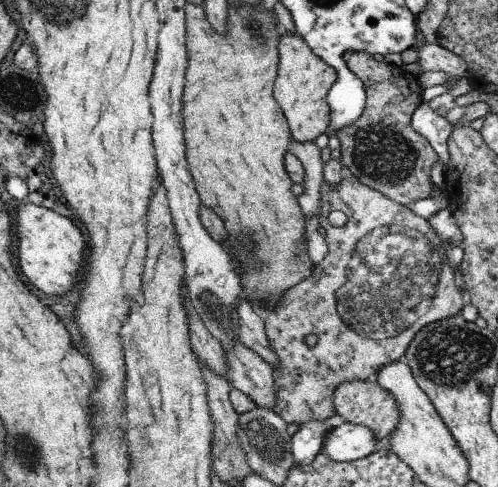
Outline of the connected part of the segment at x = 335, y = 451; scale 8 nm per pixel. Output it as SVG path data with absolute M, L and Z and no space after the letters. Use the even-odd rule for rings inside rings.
M343 423L326 435L322 453L336 462L355 461L376 450L377 436L366 425Z

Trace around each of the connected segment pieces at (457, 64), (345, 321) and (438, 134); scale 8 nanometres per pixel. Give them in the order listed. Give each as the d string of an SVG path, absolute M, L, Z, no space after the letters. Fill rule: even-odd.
M419 41L417 46L421 67L419 75L424 71L442 71L452 78L462 78L467 74L466 62L453 51L446 50L441 43L426 43Z
M351 178L342 179L337 185L330 186L325 180L321 184L321 205L319 208L320 226L324 228L325 240L328 246L328 253L325 258L314 265L311 275L301 283L294 285L284 293L283 298L274 306L274 310L268 318L265 318L265 329L269 338L272 349L276 351L281 362L274 369L275 389L277 392L277 403L273 408L280 418L284 419L286 424L292 422L300 422L304 424L309 420L323 421L335 415L333 405L333 394L339 384L354 379L365 381L368 378L374 377L383 366L399 361L401 356L405 355L406 349L414 335L422 330L427 324L438 322L439 320L450 318L451 316L461 313L467 303L465 293L458 290L452 266L446 257L446 248L439 234L433 229L433 226L421 216L418 216L413 210L399 202L393 201L385 194L378 190L370 188L368 185L362 184L360 181ZM332 210L341 210L347 216L348 222L342 227L334 227L328 221L328 214Z
M422 102L413 112L411 127L421 137L426 138L429 145L438 154L439 160L447 166L450 158L447 142L454 126L432 110L427 103Z

